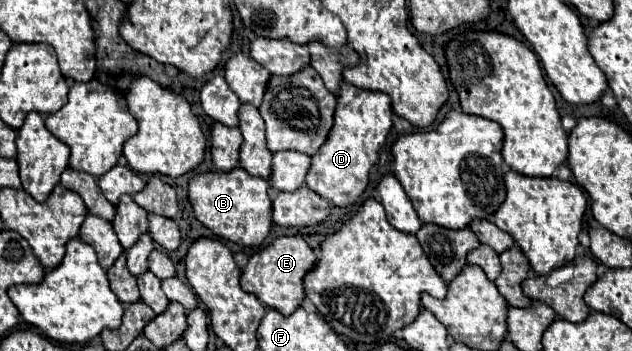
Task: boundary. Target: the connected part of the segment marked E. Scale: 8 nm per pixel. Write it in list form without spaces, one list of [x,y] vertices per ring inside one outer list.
[[[279,237],[269,247],[251,255],[251,259],[249,259],[249,263],[241,275],[241,287],[245,293],[255,295],[269,309],[275,309],[287,317],[297,307],[301,307],[301,301],[305,299],[303,277],[315,265],[317,265],[317,255],[303,241],[303,237]]]

